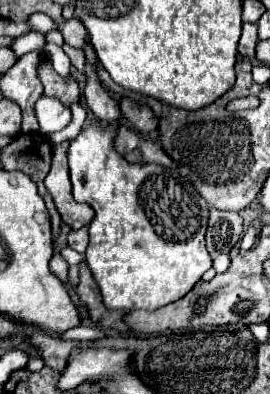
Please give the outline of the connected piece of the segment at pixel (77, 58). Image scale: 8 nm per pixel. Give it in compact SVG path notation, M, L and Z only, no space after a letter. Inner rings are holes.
M64 45L62 49L64 49L64 53L70 57L72 65L74 65L78 71L84 73L84 65L86 65L86 61L84 61L84 53L82 53L82 49L74 49L74 47L70 47L70 45Z

